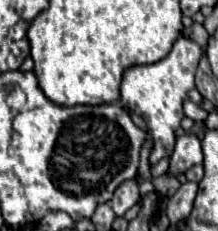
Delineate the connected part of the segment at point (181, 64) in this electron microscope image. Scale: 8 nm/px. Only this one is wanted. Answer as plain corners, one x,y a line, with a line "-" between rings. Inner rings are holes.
180,36
174,42
170,54
160,62
148,66
132,66
124,72
120,100
130,112
136,112
138,116
144,114
144,122
150,134
154,136
150,166
154,166
160,158
170,156
174,150
176,130
180,128
180,122
184,118
184,102
188,100
188,92
194,88
194,74
200,58
202,58
202,46
190,40
188,36

